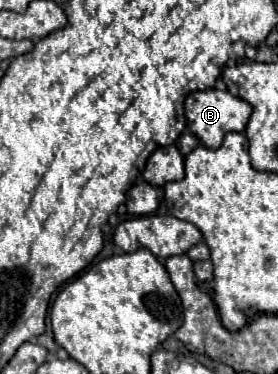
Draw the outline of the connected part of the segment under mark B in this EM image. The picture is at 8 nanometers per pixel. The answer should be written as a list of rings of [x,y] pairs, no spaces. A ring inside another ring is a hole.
[[[205,89],[205,91],[195,91],[195,93],[191,93],[187,97],[187,101],[185,101],[185,115],[187,115],[187,123],[189,123],[191,133],[205,147],[217,149],[223,143],[225,133],[229,133],[229,131],[243,133],[245,131],[245,125],[247,125],[249,115],[251,115],[251,107],[243,99],[237,99],[237,97],[229,95],[229,91]]]

